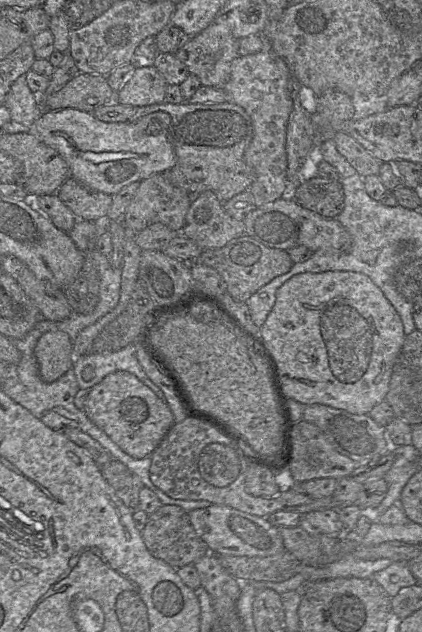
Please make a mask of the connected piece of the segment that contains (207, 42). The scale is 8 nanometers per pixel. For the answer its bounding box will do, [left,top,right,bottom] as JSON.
[174,22,240,89]

